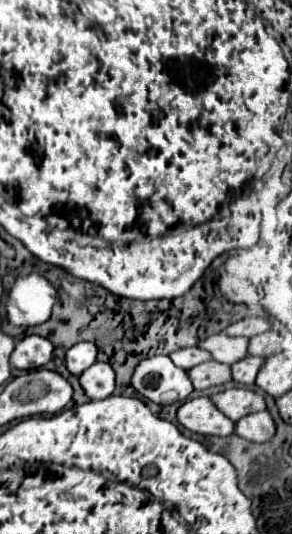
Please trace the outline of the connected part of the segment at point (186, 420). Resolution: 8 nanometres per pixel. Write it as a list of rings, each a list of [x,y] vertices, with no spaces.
[[[196,397],[186,401],[180,409],[178,409],[178,421],[194,431],[194,433],[202,433],[202,435],[218,435],[218,437],[226,437],[234,433],[234,421],[230,421],[216,405],[210,397]]]

